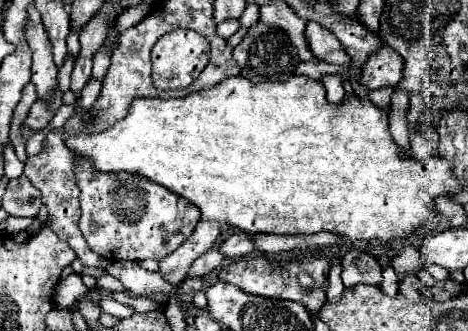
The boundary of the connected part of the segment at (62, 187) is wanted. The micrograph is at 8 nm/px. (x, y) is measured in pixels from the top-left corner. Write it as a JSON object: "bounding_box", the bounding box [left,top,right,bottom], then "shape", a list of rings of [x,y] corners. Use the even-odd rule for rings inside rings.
{"bounding_box":[24,131,108,269],"shape":[[[50,131],[46,135],[46,141],[44,143],[46,143],[44,145],[44,151],[40,155],[30,157],[26,161],[24,175],[42,193],[42,203],[48,207],[48,215],[50,215],[50,229],[76,251],[76,255],[80,257],[80,261],[86,267],[104,269],[108,265],[108,261],[106,259],[100,259],[100,255],[94,255],[94,251],[90,251],[86,239],[80,235],[80,229],[78,229],[78,219],[80,219],[78,195],[80,195],[80,191],[78,191],[78,187],[74,183],[74,171],[72,171],[74,169],[74,155],[64,145],[60,131]],[[100,263],[102,263],[102,267],[100,267]]]}

